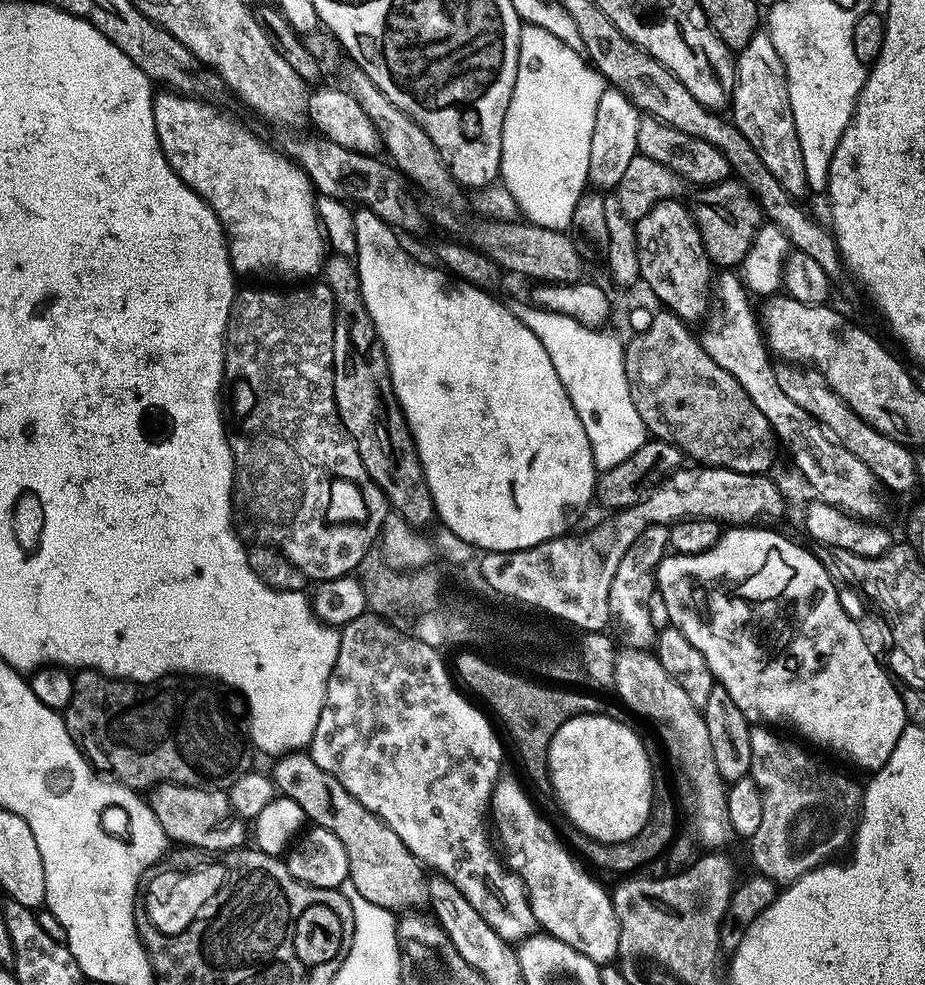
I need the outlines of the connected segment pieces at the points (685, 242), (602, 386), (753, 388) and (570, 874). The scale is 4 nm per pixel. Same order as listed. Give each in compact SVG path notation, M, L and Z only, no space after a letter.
M676 198L660 200L641 220L635 222L636 249L641 281L661 300L667 311L685 322L707 315L714 265L704 253L702 238L692 221L692 213Z
M535 306L529 309L529 312L519 313L520 321L538 337L542 346L546 346L546 354L550 354L550 362L554 362L554 370L558 370L558 378L562 378L562 386L566 386L566 394L578 418L582 418L597 469L613 468L618 462L626 462L626 458L649 439L650 433L634 406L626 378L625 345L606 334L607 331L587 328L562 313Z
M721 271L714 280L714 307L710 312L712 328L698 332L701 346L706 354L710 354L710 358L714 358L714 362L718 362L718 366L722 366L722 370L726 370L726 374L735 378L738 386L746 390L746 394L750 394L750 402L754 402L754 406L766 414L773 433L797 452L795 467L801 477L805 476L812 483L815 495L858 520L875 521L880 512L880 502L872 489L877 487L876 477L866 462L862 462L862 458L854 458L850 450L837 444L813 416L806 414L806 410L797 406L782 391L782 386L778 386L774 360L762 335L754 308L752 312L751 302L753 303L743 279L735 271Z
M501 779L492 790L490 816L494 821L495 835L497 832L504 843L504 852L508 855L507 867L520 877L537 925L548 935L592 959L596 965L613 963L620 950L620 924L616 920L612 897L607 891L604 893L604 888L598 881L591 880L579 868L581 865L577 857L564 847L554 828L543 820L544 816L538 811L537 805L532 800L528 801L527 794L514 781Z

